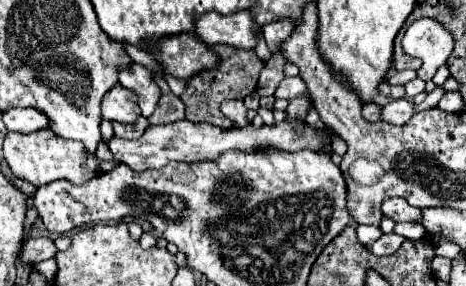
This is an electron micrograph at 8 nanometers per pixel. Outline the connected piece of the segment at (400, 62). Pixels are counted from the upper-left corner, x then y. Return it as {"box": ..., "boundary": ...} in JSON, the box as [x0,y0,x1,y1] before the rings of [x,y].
{"box":[393,43,413,71],"boundary":[[[395,43],[393,57],[395,57],[395,69],[397,69],[397,71],[401,71],[401,69],[405,69],[405,67],[413,67],[413,59],[411,59],[411,57],[405,57],[401,43]]]}

